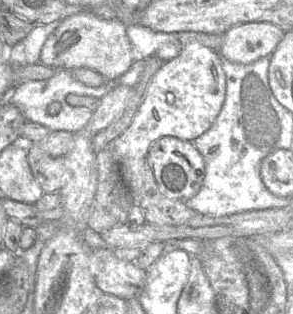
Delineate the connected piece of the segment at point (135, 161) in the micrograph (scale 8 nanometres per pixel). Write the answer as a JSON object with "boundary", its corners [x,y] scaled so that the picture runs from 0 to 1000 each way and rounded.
{"boundary":[[[669,102],[608,105],[625,156],[608,182],[560,197],[519,245],[498,303],[440,404],[372,455],[410,551],[454,631],[454,605],[485,589],[485,535],[519,459],[556,433],[659,452],[700,424],[744,373],[771,306],[771,242],[758,182],[666,124]]]}

